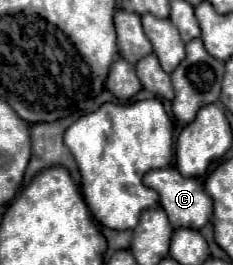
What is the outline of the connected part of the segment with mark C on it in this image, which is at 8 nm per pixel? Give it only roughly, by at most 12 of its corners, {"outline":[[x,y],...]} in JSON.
{"outline":[[149,170],[173,228],[199,230],[213,214],[201,180]]}

